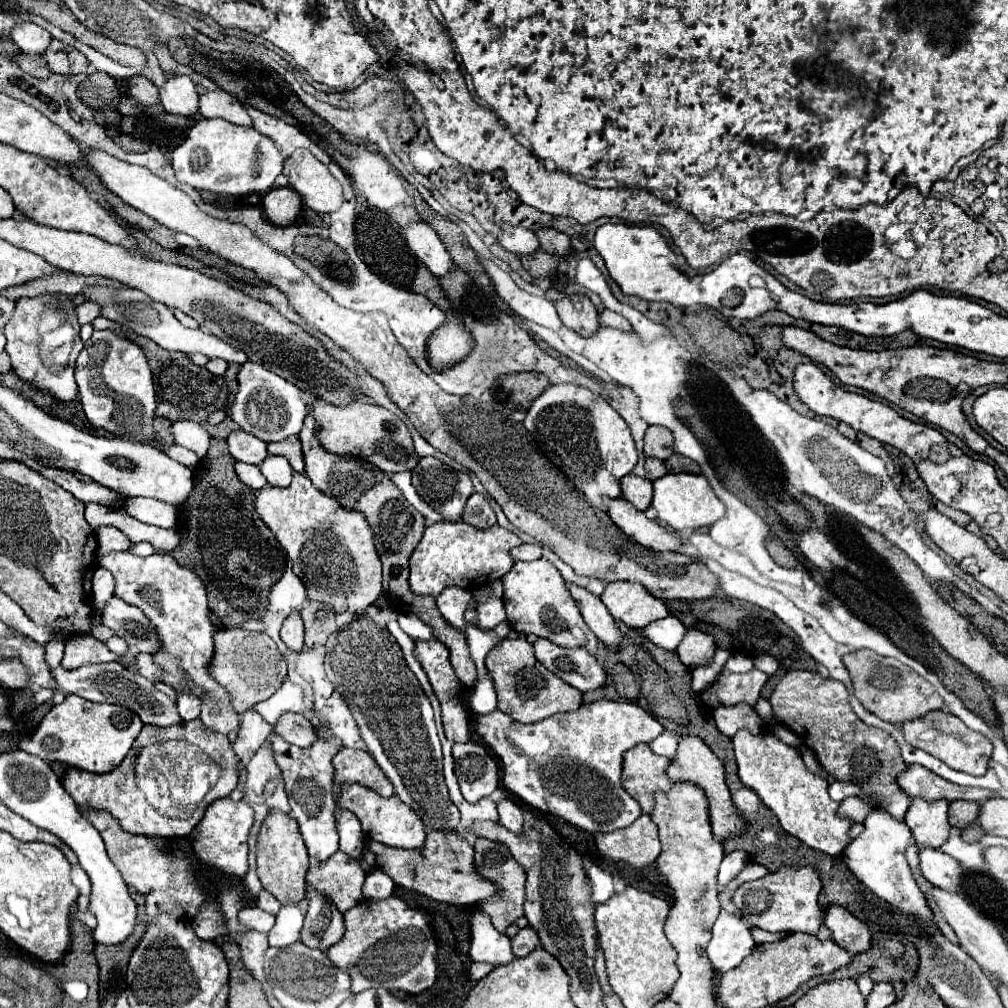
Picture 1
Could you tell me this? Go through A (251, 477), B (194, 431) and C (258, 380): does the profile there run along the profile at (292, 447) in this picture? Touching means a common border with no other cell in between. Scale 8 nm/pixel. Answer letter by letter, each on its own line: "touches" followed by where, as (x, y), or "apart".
A: apart
B: apart
C: touches (283, 439)

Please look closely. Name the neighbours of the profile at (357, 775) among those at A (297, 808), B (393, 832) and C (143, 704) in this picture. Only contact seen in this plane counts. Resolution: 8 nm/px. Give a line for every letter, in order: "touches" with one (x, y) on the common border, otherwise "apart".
A: touches (333, 769)
B: touches (369, 788)
C: apart

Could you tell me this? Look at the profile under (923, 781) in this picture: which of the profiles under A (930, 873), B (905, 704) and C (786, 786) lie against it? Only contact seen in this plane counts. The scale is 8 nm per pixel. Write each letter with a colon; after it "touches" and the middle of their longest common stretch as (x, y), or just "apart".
A: apart
B: apart
C: apart

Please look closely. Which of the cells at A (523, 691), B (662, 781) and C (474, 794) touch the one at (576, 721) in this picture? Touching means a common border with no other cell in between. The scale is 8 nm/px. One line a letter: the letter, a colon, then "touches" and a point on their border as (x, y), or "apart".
A: touches (536, 721)
B: touches (621, 773)
C: touches (496, 761)

